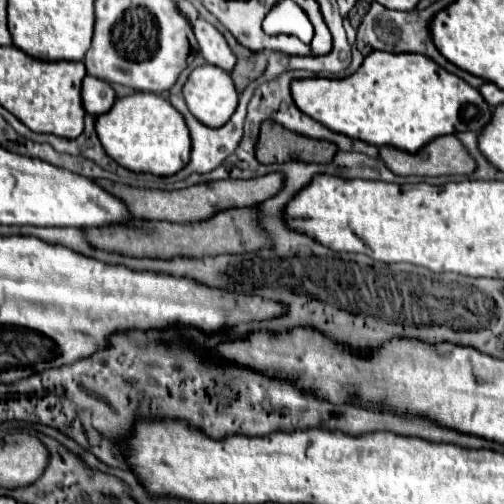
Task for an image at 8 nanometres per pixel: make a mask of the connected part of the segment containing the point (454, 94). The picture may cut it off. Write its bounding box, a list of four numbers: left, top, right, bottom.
[291,51,491,153]

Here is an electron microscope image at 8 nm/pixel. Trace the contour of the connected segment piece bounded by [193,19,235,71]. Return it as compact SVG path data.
M197 19L193 23L193 31L201 49L201 55L207 63L221 67L223 71L231 71L235 65L235 55L231 53L225 37L207 21Z

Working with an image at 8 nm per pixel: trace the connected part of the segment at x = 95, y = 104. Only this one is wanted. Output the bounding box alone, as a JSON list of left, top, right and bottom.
[81,77,115,117]

